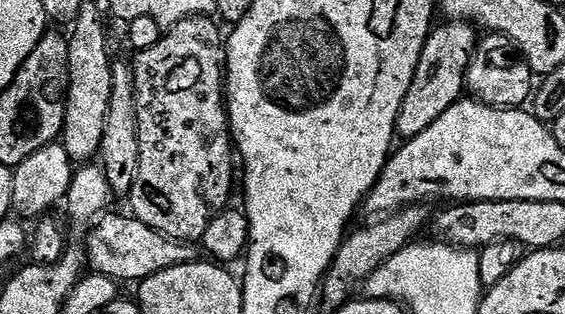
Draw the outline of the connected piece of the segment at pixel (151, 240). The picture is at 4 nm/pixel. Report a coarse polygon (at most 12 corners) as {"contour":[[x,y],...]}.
{"contour":[[106,212],[85,241],[92,272],[140,283],[198,260],[135,215]]}

